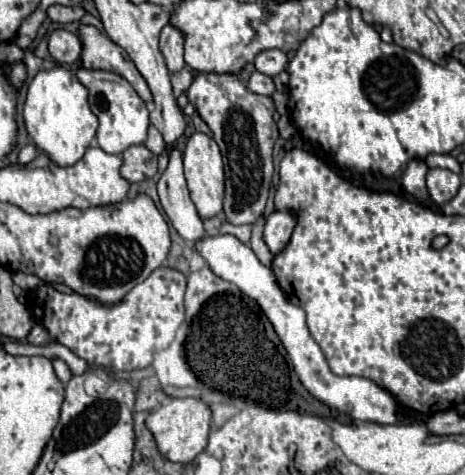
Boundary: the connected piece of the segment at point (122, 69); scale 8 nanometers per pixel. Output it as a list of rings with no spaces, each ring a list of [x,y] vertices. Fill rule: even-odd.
[[[82,26],[80,40],[84,46],[84,52],[82,52],[84,68],[116,72],[132,84],[132,88],[138,92],[138,96],[146,104],[152,102],[152,92],[148,90],[148,84],[144,82],[134,62],[128,58],[128,54],[120,46],[116,46],[106,34],[96,30],[94,26]]]

